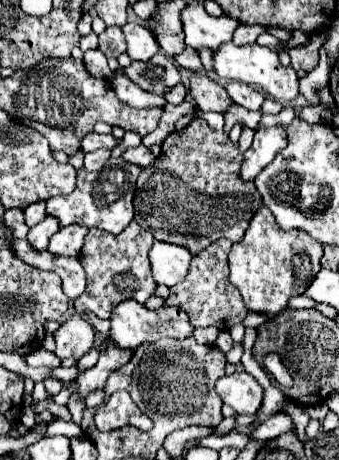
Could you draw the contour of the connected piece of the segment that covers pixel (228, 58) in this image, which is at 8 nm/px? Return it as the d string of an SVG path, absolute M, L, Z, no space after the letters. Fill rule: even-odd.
M226 42L226 46L220 46L214 52L214 70L216 70L218 76L224 76L228 80L258 86L264 94L268 94L270 98L274 98L282 104L288 104L292 100L296 100L296 96L300 94L296 70L292 66L282 66L276 52L272 52L270 48L258 46L258 44L234 46L232 42Z

